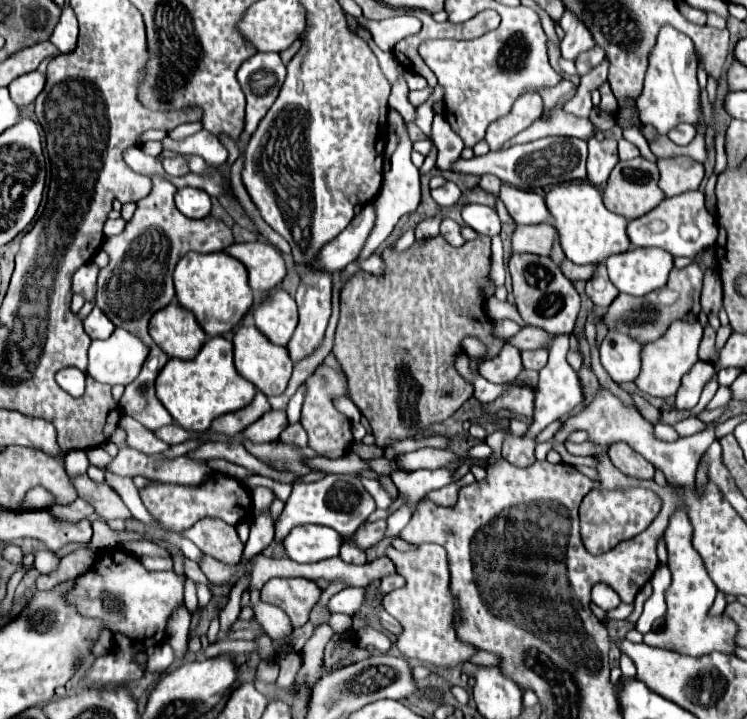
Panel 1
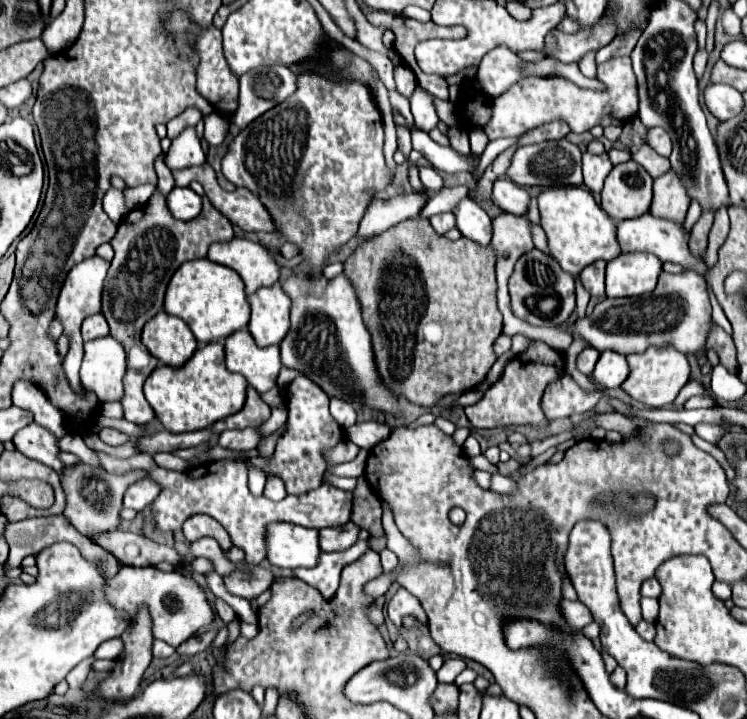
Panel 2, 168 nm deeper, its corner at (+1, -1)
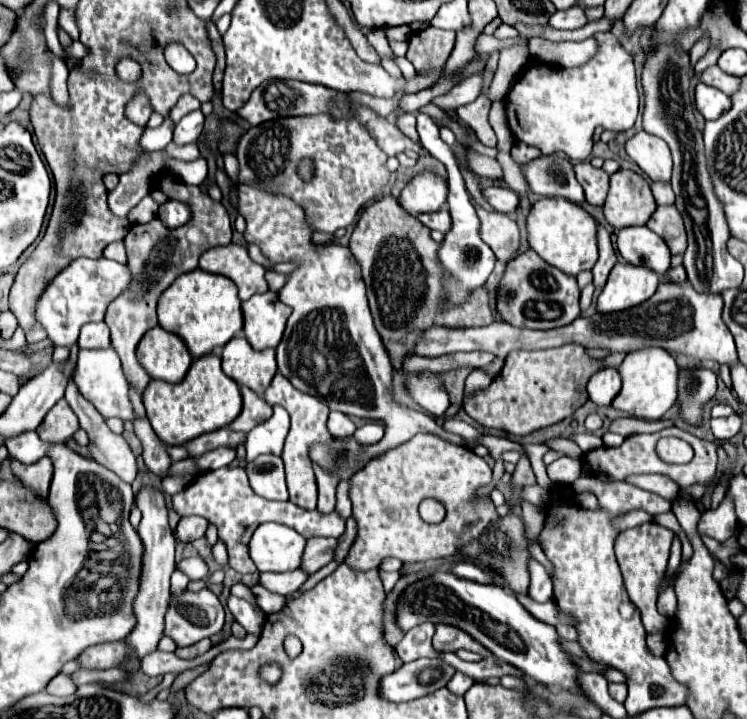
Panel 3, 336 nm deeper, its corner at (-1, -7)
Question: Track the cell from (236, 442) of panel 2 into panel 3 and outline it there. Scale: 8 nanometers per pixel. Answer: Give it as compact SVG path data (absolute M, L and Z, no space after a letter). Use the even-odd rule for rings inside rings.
M221 446L221 448L215 448L215 450L211 450L203 456L195 456L195 458L199 462L201 472L207 472L207 470L217 470L221 466L229 466L237 458L237 452L235 452L235 448Z

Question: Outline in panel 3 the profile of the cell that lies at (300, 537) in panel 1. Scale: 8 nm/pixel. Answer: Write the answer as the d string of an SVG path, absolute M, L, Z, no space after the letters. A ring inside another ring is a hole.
M261 524L249 542L251 558L259 572L287 572L301 568L307 540L289 526Z

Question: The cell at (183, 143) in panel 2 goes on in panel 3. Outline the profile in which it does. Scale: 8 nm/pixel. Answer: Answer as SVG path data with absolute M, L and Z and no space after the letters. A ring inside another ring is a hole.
M195 110L191 114L187 114L173 132L173 142L177 146L187 146L187 144L195 144L197 138L203 132L203 114L201 110Z

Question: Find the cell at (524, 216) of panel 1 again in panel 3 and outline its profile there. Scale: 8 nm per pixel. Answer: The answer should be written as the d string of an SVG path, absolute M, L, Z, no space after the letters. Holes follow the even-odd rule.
M491 186L483 190L485 198L489 200L489 204L497 210L497 212L505 212L511 214L517 210L519 206L519 194L515 194L511 188L507 186Z

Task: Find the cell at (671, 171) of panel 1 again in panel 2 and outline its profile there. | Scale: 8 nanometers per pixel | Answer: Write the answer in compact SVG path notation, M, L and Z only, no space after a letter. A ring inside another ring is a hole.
M671 170L653 182L653 202L649 214L681 224L685 220L689 202L691 200L681 186L681 180L677 180L677 174Z

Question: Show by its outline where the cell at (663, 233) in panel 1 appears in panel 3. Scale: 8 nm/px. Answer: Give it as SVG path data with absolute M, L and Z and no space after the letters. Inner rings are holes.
M647 226L623 228L617 232L617 248L625 262L647 266L657 274L671 268L671 250L653 230Z

